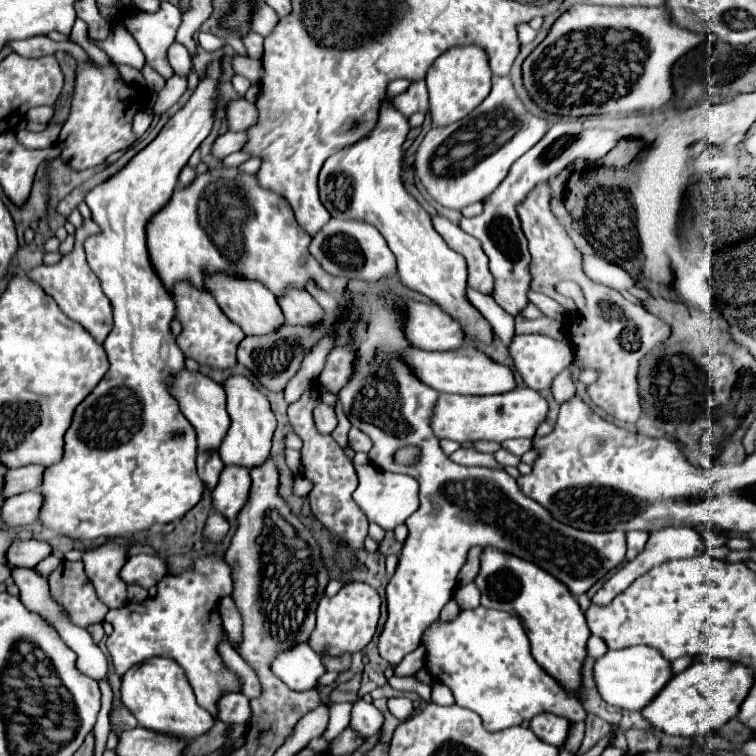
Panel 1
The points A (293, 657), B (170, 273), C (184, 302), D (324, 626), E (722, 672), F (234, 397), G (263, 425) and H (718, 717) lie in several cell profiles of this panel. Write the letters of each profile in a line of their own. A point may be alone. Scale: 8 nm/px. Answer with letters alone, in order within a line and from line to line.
A
B
C
D
E H
F G

